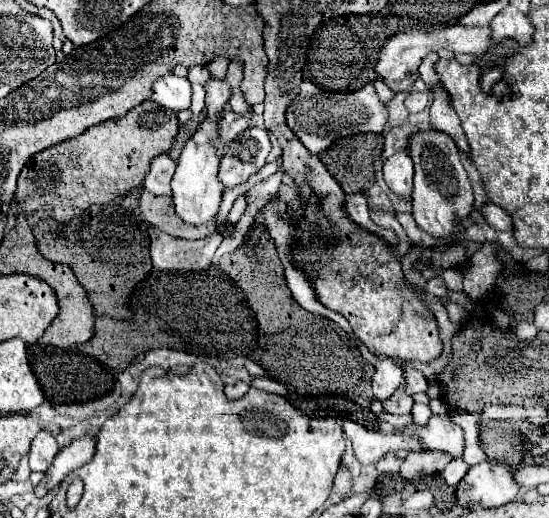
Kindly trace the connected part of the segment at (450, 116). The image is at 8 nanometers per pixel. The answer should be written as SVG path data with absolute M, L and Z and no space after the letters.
M442 84L430 86L430 92L432 92L430 122L432 122L434 130L448 132L448 134L454 138L454 142L458 144L458 148L460 148L462 152L468 152L468 142L466 142L464 130L460 128L460 120L458 120L454 108L452 108L452 102L450 102L448 92L444 90Z

